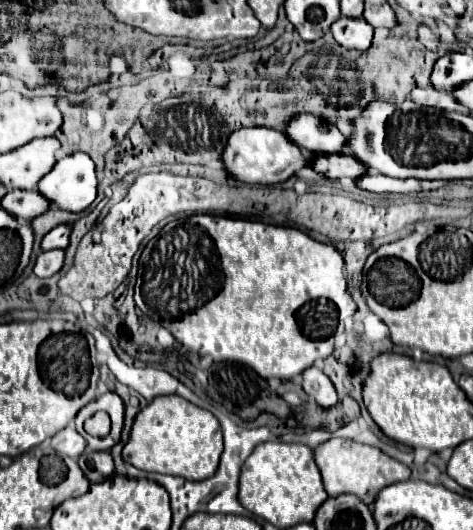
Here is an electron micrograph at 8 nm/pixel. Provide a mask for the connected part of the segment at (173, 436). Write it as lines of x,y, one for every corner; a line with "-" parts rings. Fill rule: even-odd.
159,396
143,408
131,430
131,438
123,448
123,460
139,470
181,476
187,480
209,478
223,454
223,432
219,420
179,396

